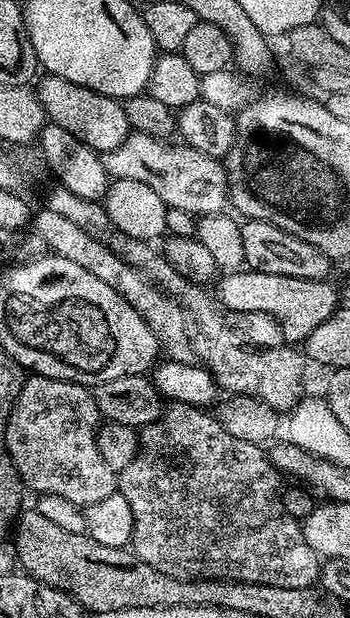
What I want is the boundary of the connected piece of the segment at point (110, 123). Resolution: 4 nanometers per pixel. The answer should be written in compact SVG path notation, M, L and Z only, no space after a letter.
M44 73L42 77L34 83L33 89L50 125L65 128L65 132L73 132L77 140L100 152L117 148L126 140L128 134L132 133L120 99L110 98L101 92L93 92L56 74Z

